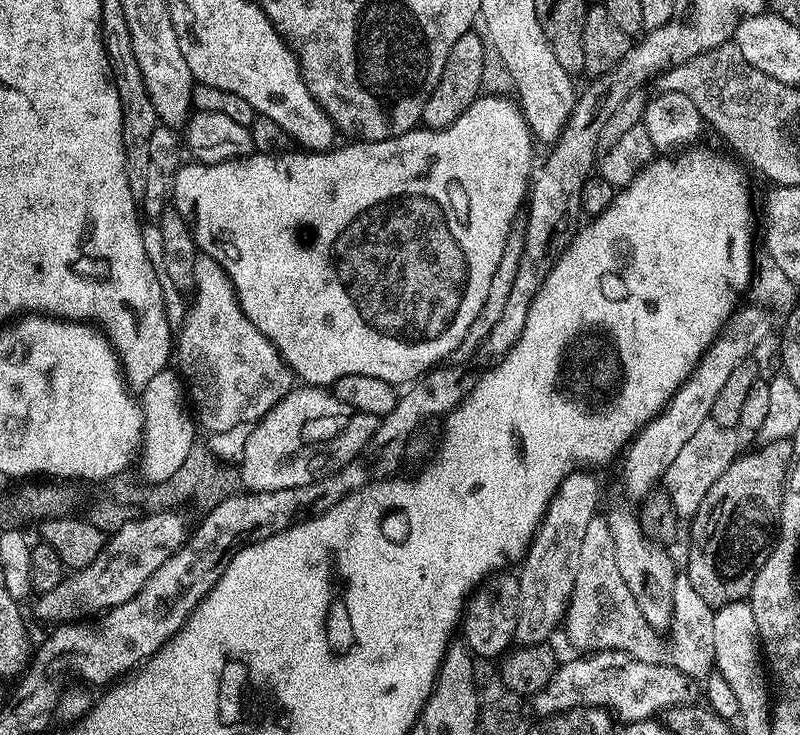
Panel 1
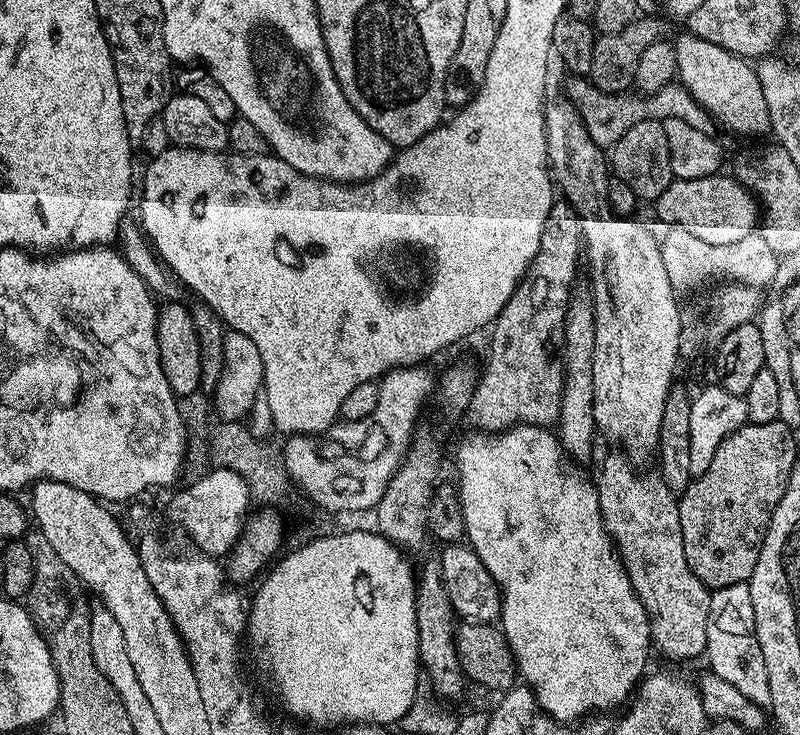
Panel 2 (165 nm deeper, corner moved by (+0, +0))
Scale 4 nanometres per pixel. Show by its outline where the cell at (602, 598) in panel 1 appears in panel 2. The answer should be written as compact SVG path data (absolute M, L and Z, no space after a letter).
M619 455L620 456L606 457L604 465L600 468L600 477L595 477L594 483L596 485L596 493L598 494L598 506L604 519L604 528L608 532L608 535L612 537L613 544L616 545L616 554L620 557L621 562L624 563L624 569L632 583L632 589L640 595L640 601L644 604L644 609L648 615L648 625L652 628L652 642L655 651L660 651L662 655L669 656L672 660L692 660L695 656L703 657L708 647L708 615L710 614L712 592L695 576L686 562L686 550L682 546L682 522L678 522L678 510L680 509L678 496L663 484L659 475L639 476L639 474L632 469L633 461L629 459L627 455Z

